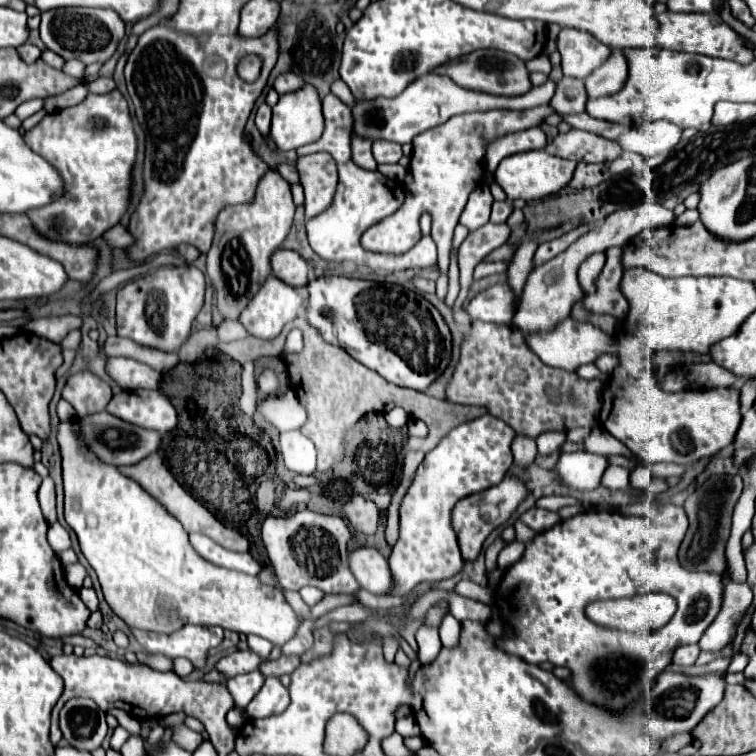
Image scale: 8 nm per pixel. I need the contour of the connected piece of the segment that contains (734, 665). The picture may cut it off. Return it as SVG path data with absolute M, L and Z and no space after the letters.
M743 653L735 654L731 659L729 667L727 668L727 673L743 672L743 670L747 666L748 661L748 657L745 657Z

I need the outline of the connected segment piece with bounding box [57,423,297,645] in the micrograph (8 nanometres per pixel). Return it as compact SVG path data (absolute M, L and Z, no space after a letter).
M61 423L59 425L59 433L57 433L57 439L59 439L59 447L61 447L61 457L63 457L63 483L65 483L65 521L69 523L69 527L75 531L77 539L79 539L79 547L81 547L81 553L85 555L85 559L89 561L89 565L95 569L97 577L99 577L99 583L101 583L101 591L103 591L103 597L105 601L109 603L111 611L123 619L129 627L133 629L145 629L145 631L155 631L155 633L173 633L177 629L181 629L183 625L187 623L193 623L193 625L219 625L223 629L229 629L229 631L237 631L237 633L255 633L259 637L265 637L269 639L271 643L277 643L277 645L285 645L289 639L295 637L295 631L297 631L297 617L295 617L295 611L291 609L291 605L285 601L281 589L273 589L273 587L267 587L267 585L261 585L257 577L251 577L251 575L245 575L245 573L239 573L239 571L229 571L225 567L217 567L213 563L209 563L207 559L201 559L201 555L197 555L197 551L193 551L189 539L187 539L187 533L185 529L181 527L181 523L159 503L155 501L149 493L145 493L141 489L139 483L135 483L133 479L127 479L125 475L121 475L117 471L117 467L113 465L105 465L101 461L97 461L97 457L85 449L85 443L81 439L77 439L75 435L75 429L77 425L75 423Z

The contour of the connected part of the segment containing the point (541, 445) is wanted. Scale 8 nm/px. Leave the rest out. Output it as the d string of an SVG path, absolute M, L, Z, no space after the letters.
M545 433L545 435L539 435L537 439L537 453L539 455L551 455L555 451L561 451L565 443L565 433Z

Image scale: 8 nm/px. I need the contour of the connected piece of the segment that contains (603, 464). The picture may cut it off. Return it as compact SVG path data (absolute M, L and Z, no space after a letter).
M561 453L557 463L557 475L565 485L573 489L595 489L607 467L609 461L603 455Z

